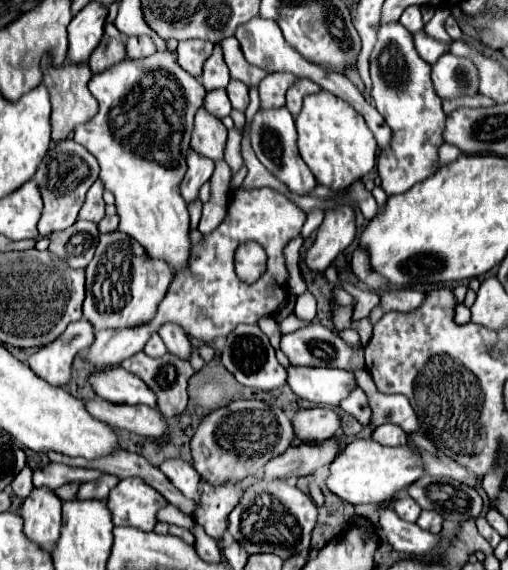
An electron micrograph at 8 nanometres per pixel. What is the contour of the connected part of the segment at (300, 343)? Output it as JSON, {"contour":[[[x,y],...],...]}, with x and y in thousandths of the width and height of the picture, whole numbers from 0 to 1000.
{"contour":[[[612,567],[600,577],[585,577],[569,588],[557,588],[553,595],[553,616],[569,626],[573,640],[593,640],[593,644],[663,644],[663,647],[683,647],[683,651],[703,651],[719,647],[715,633],[715,612],[695,612],[683,605],[667,584],[636,574],[632,567]]]}

